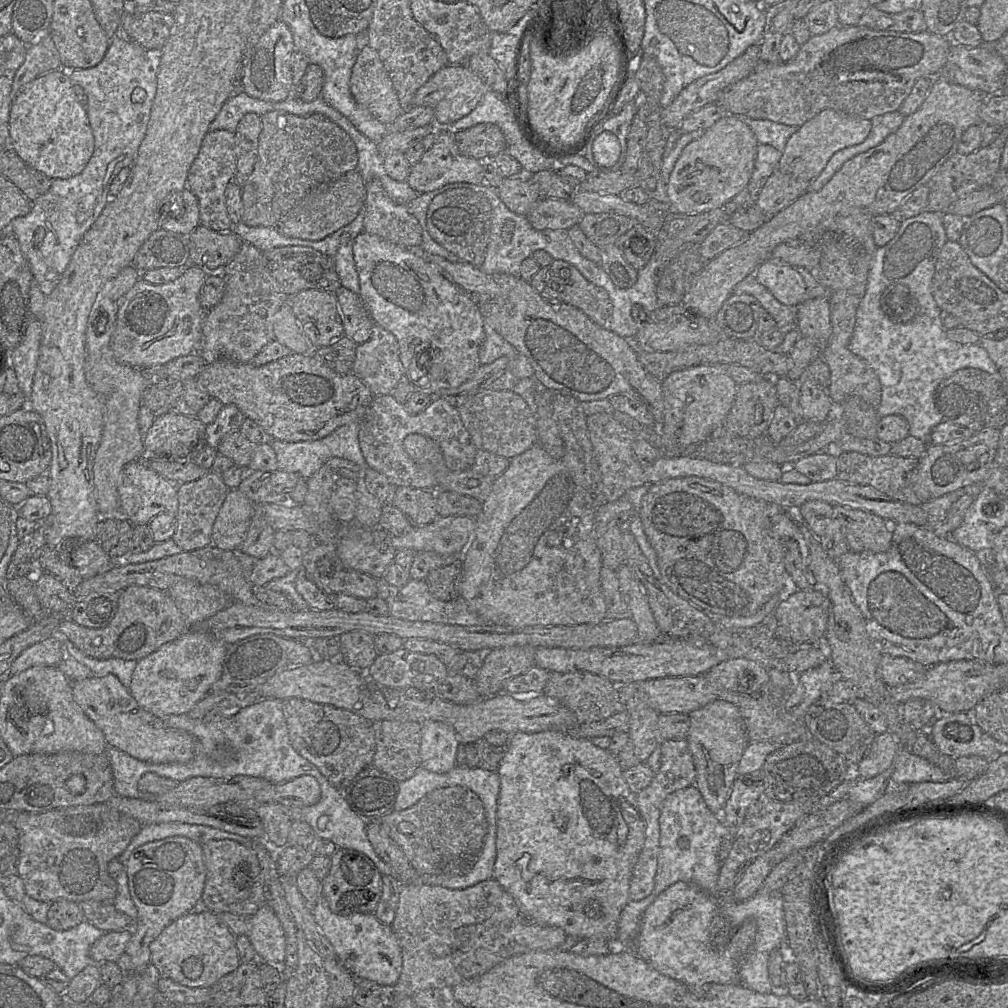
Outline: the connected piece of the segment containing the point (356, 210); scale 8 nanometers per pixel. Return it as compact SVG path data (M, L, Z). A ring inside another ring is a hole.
M358 170L313 189L276 227L286 237L319 241L353 222L364 208L367 183Z

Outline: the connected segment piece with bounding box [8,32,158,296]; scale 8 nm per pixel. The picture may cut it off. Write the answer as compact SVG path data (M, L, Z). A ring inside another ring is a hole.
M121 32L112 38L103 59L96 66L68 70L73 85L81 85L87 94L85 108L94 136L92 156L78 175L68 179L52 179L50 189L45 194L38 195L27 215L13 219L8 230L17 238L35 283L46 296L57 286L84 234L108 203L109 188L113 179L122 168L131 167L137 157L139 146L147 130L157 89L157 52L147 51ZM39 228L45 231L42 242L35 240L35 232Z

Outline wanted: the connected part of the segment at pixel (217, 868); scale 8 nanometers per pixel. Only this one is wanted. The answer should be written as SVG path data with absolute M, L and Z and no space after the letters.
M209 840L202 845L206 879L201 907L214 913L252 916L266 903L263 874L255 852L235 840Z

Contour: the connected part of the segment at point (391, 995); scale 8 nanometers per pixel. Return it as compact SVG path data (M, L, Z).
M494 878L465 889L449 889L427 884L402 884L399 904L391 928L400 944L403 963L396 984L382 986L382 998L389 1004L394 1004L405 997L412 997L421 990L430 988L450 990L515 955L556 950L567 938L563 929L538 924L523 916L513 897Z

